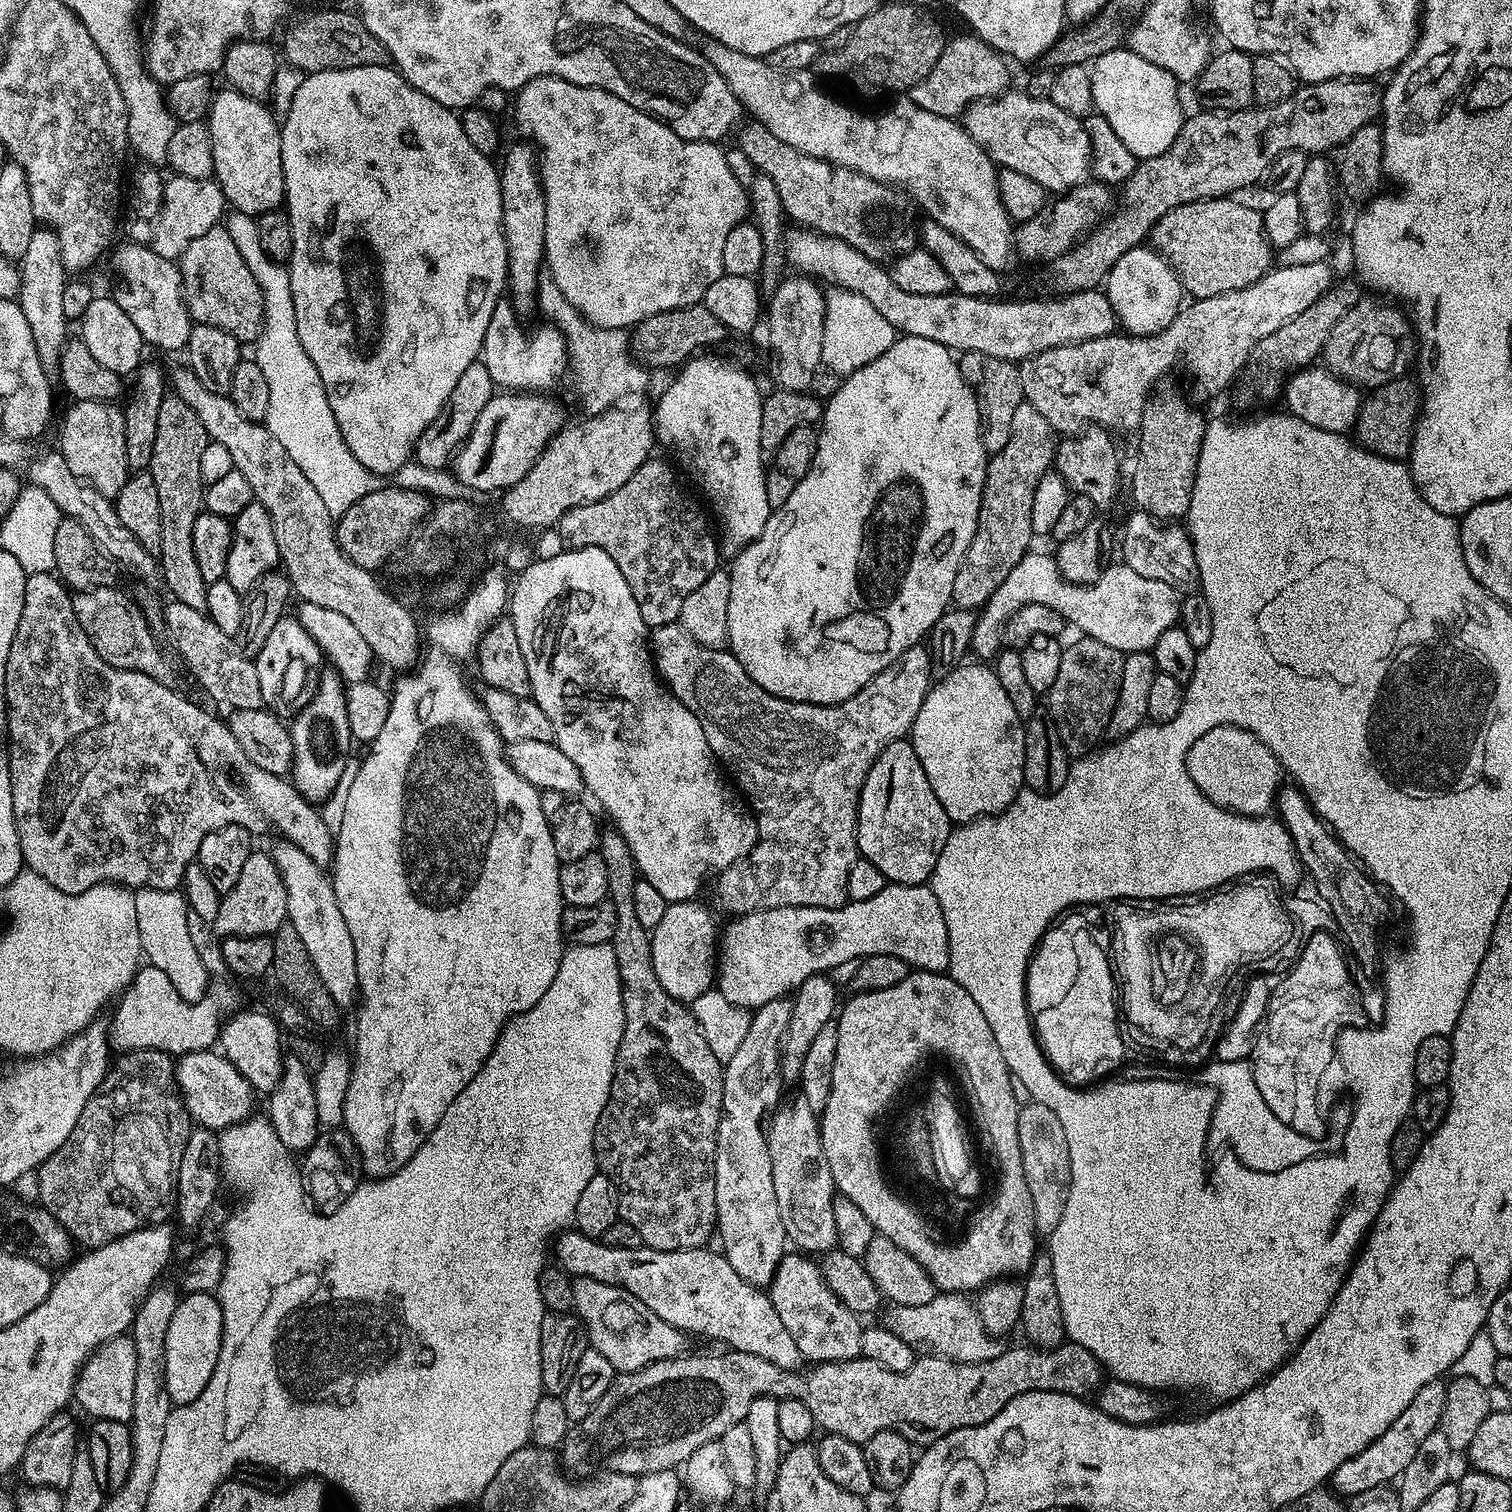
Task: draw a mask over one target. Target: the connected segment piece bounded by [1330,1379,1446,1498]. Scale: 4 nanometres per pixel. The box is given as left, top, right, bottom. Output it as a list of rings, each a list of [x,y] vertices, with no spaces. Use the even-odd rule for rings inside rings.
[[[1443,1379],[1426,1382],[1420,1390],[1414,1394],[1410,1401],[1410,1406],[1390,1422],[1390,1426],[1374,1442],[1370,1442],[1358,1454],[1342,1466],[1332,1475],[1330,1484],[1341,1497],[1355,1498],[1361,1496],[1363,1492],[1369,1492],[1375,1488],[1382,1488],[1399,1481],[1402,1470],[1418,1454],[1418,1446],[1422,1446],[1423,1440],[1430,1438],[1432,1432],[1440,1427],[1442,1418],[1442,1406],[1446,1406],[1446,1384]]]

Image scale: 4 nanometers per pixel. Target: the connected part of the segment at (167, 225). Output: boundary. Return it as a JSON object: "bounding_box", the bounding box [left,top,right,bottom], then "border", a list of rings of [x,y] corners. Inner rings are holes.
{"bounding_box":[151,174,226,261],"border":[[[172,174],[165,179],[164,193],[160,203],[160,215],[154,221],[151,251],[167,260],[179,261],[186,246],[194,238],[202,238],[206,230],[217,227],[221,223],[220,215],[226,209],[224,191],[215,179],[188,178]]]}

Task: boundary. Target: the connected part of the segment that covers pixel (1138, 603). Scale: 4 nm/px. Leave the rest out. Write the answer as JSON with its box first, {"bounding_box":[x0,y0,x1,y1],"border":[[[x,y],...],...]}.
{"bounding_box":[994,550,1170,654],"border":[[[1030,550],[1006,574],[1006,582],[998,586],[994,603],[1002,616],[1012,616],[1022,606],[1039,602],[1058,610],[1069,625],[1077,628],[1089,640],[1106,642],[1114,651],[1121,654],[1146,652],[1151,650],[1170,627],[1168,620],[1168,592],[1170,585],[1154,578],[1142,578],[1134,574],[1130,566],[1123,562],[1109,563],[1093,584],[1075,584],[1062,574],[1056,565],[1055,555]]]}

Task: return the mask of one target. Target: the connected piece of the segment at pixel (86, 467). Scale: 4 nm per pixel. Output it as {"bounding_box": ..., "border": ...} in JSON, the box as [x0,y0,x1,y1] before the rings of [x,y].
{"bounding_box":[58,400,130,498],"border":[[[77,400],[73,408],[64,416],[64,425],[60,428],[60,444],[58,451],[66,458],[66,466],[74,470],[74,474],[84,483],[89,484],[98,494],[115,498],[130,477],[128,471],[128,424],[122,413],[116,409],[115,403],[107,400]]]}

